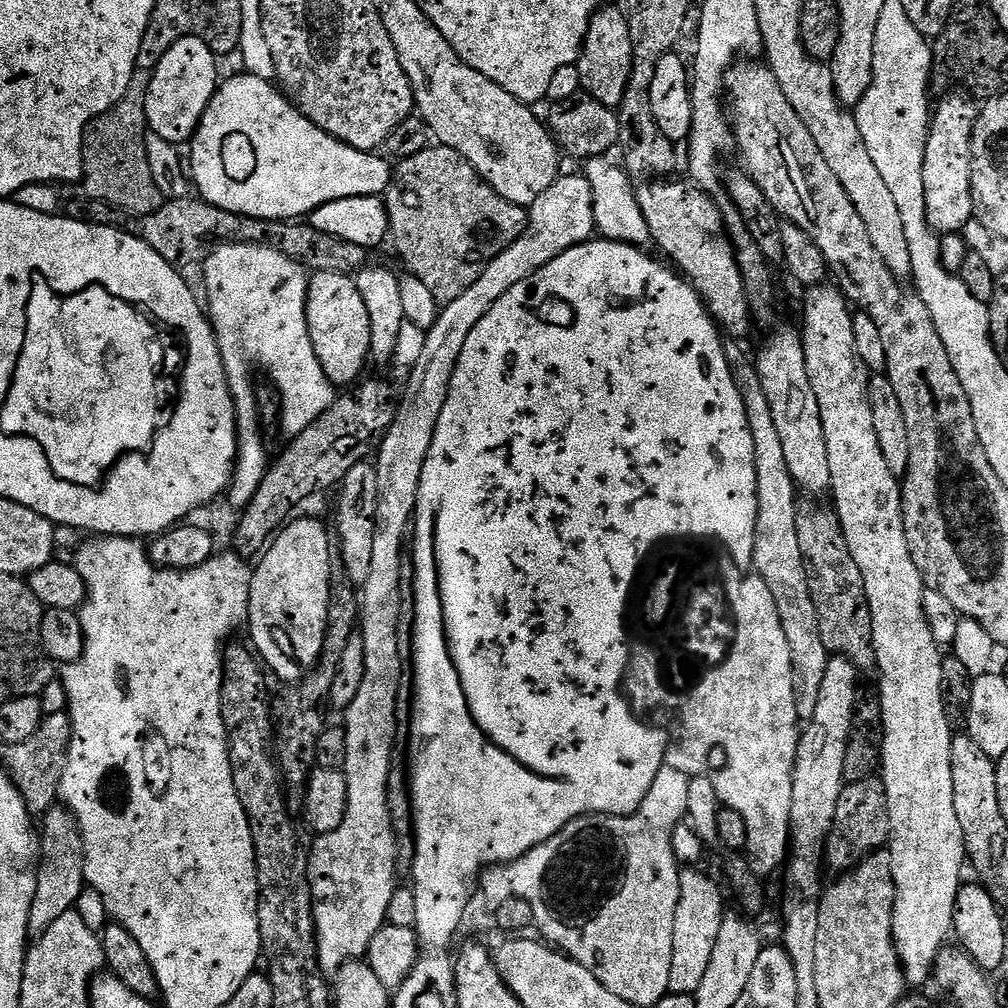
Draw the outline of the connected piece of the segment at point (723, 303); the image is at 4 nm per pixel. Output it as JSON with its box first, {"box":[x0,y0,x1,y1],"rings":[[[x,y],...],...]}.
{"box":[636,178,754,338],"rings":[[[656,178],[637,187],[636,197],[642,216],[646,218],[655,245],[660,246],[665,252],[663,255],[699,293],[717,325],[729,337],[744,338],[752,328],[754,313],[738,270],[721,205],[716,205],[712,201],[715,199],[695,183],[683,184],[676,179]]]}

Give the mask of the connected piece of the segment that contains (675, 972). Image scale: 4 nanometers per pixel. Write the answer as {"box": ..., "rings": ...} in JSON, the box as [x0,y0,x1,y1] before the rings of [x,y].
{"box":[669,866,726,994],"rings":[[[696,866],[680,869],[680,897],[674,914],[674,954],[670,958],[669,992],[694,994],[710,967],[710,954],[714,954],[714,942],[726,915],[724,896],[720,888]]]}

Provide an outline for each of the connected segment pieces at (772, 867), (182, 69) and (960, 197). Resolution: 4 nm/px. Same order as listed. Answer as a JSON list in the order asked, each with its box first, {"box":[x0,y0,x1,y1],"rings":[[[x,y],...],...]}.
[{"box":[655,564,802,878],"rings":[[[724,564],[724,576],[728,576],[728,592],[732,592],[732,604],[736,604],[736,620],[740,620],[740,640],[736,640],[736,652],[732,652],[732,660],[728,660],[728,664],[724,664],[724,668],[720,668],[720,672],[712,672],[712,676],[708,676],[708,684],[704,684],[704,688],[700,688],[700,692],[696,692],[696,696],[692,696],[692,700],[688,700],[688,704],[684,704],[684,700],[676,700],[676,708],[672,708],[672,712],[658,713],[655,723],[663,726],[670,737],[666,757],[667,767],[682,770],[689,778],[705,775],[709,771],[708,763],[712,760],[712,751],[715,748],[721,748],[724,751],[724,765],[717,772],[713,771],[711,773],[714,790],[718,790],[718,798],[723,807],[742,814],[742,822],[746,822],[746,830],[748,831],[748,846],[746,849],[748,861],[759,877],[768,878],[771,872],[777,871],[776,873],[779,873],[781,871],[782,865],[790,855],[792,775],[794,774],[796,755],[800,745],[802,721],[796,709],[796,699],[794,698],[794,682],[792,681],[794,670],[792,669],[792,659],[790,658],[790,642],[786,642],[786,630],[782,630],[782,618],[778,618],[778,602],[774,602],[774,594],[760,592],[760,581],[763,578],[755,574],[749,574],[743,568],[736,572],[737,568],[739,567],[736,564]]]},{"box":[144,36,218,146],"rings":[[[189,36],[174,42],[174,46],[170,46],[170,50],[166,50],[162,62],[158,62],[158,66],[151,71],[152,81],[144,103],[149,129],[154,134],[158,134],[158,138],[166,138],[166,142],[184,146],[195,136],[196,128],[202,122],[218,87],[216,60],[218,60],[217,53],[212,52],[210,46],[206,46],[206,42]]]},{"box":[922,92,978,234],"rings":[[[956,92],[948,96],[940,105],[935,105],[930,120],[926,158],[922,162],[922,182],[926,194],[926,218],[933,232],[937,234],[963,233],[966,222],[974,218],[972,207],[972,125],[978,115],[978,104],[968,96]]]}]

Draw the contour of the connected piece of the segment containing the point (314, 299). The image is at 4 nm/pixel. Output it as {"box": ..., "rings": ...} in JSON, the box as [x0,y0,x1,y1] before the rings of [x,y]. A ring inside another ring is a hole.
{"box":[306,272,370,386],"rings":[[[316,272],[308,282],[306,322],[314,352],[328,381],[334,386],[352,386],[370,364],[370,314],[358,294],[355,279],[346,273]],[[360,376],[360,377],[359,377]]]}

